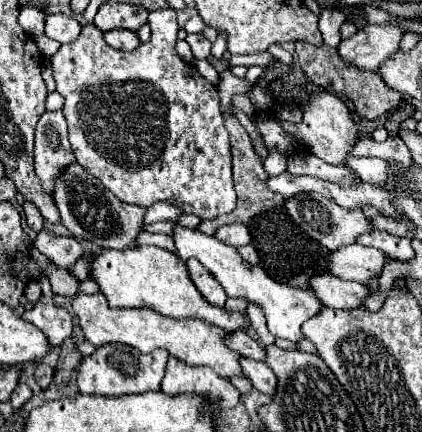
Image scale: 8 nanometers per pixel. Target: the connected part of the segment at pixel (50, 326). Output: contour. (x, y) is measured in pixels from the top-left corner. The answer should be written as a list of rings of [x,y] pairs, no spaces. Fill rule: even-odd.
[[[43,294],[41,302],[37,302],[31,312],[23,312],[23,318],[27,322],[31,320],[39,330],[43,330],[53,346],[61,346],[73,330],[71,314],[65,308],[57,306],[55,300],[47,294]]]

